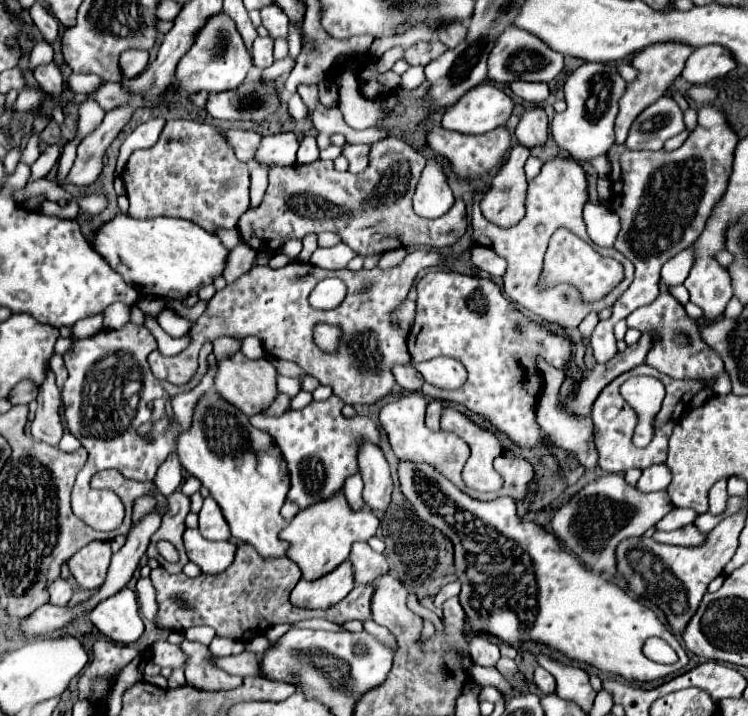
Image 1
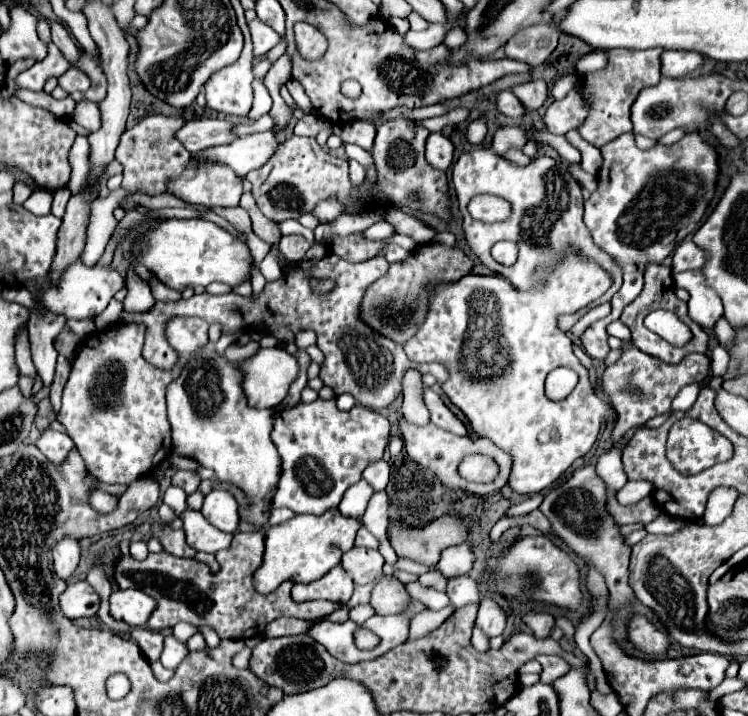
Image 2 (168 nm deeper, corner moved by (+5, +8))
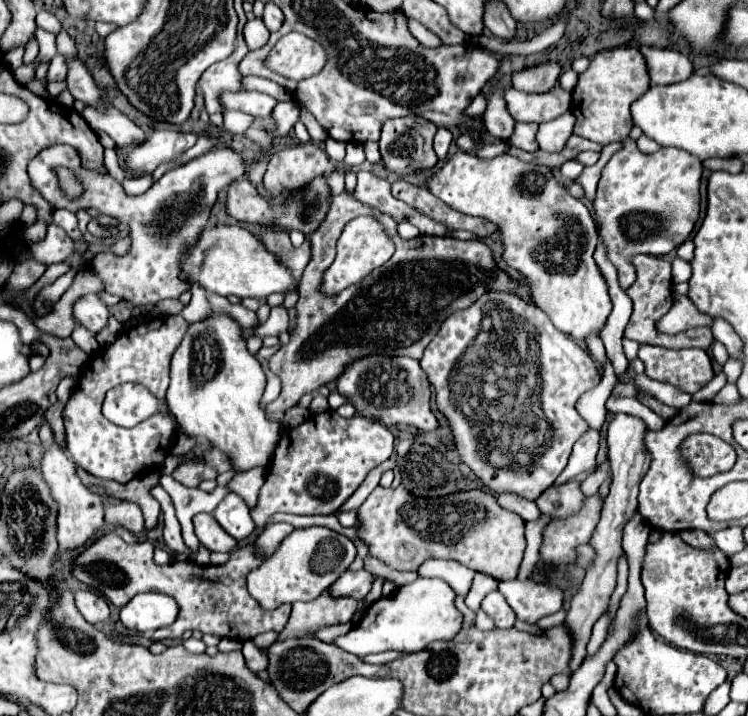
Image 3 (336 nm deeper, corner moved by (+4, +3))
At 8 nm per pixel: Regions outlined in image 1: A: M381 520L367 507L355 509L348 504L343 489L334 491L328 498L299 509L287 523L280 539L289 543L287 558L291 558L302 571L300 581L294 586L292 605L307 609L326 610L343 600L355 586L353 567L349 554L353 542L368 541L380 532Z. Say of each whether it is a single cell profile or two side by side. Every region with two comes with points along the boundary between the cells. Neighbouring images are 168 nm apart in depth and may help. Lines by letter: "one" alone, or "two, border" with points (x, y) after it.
A: two, border (348, 559), (344, 559), (332, 570), (327, 571), (316, 579), (301, 578)

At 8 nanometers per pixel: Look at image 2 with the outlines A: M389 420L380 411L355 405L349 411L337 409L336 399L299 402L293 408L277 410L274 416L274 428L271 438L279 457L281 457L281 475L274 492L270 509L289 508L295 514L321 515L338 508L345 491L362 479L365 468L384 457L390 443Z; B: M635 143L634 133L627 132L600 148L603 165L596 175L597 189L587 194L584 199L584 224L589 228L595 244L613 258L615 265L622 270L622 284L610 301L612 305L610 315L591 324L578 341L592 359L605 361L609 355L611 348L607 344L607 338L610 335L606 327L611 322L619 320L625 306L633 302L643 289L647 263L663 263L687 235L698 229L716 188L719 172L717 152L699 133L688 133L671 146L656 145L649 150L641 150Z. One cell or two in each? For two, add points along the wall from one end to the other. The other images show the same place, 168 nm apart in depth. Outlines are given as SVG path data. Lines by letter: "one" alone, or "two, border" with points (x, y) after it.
A: one
B: one

